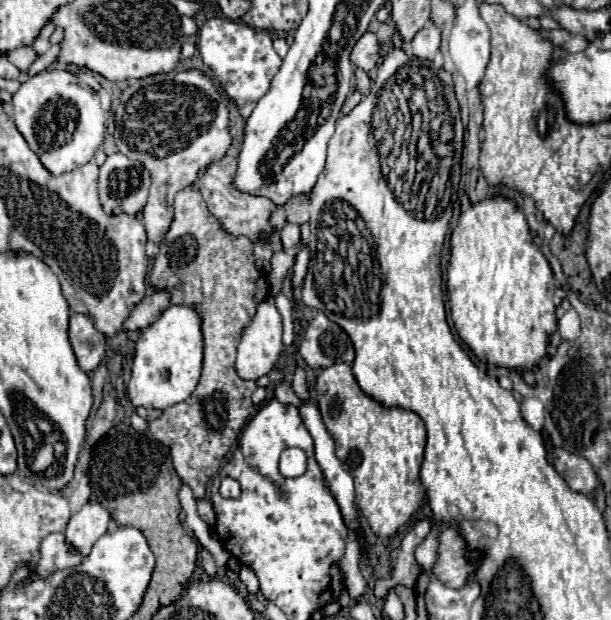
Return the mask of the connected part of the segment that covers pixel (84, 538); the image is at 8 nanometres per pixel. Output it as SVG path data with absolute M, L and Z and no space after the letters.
M86 501L80 511L76 511L66 527L66 539L76 551L88 555L92 545L106 533L110 525L110 511L94 501Z

